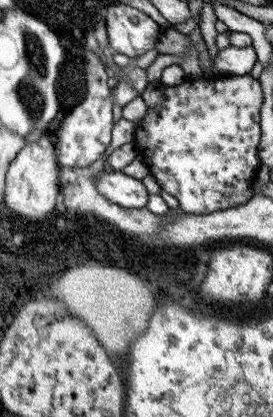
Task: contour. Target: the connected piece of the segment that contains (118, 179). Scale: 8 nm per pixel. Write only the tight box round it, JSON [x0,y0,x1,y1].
[94,170,149,208]

